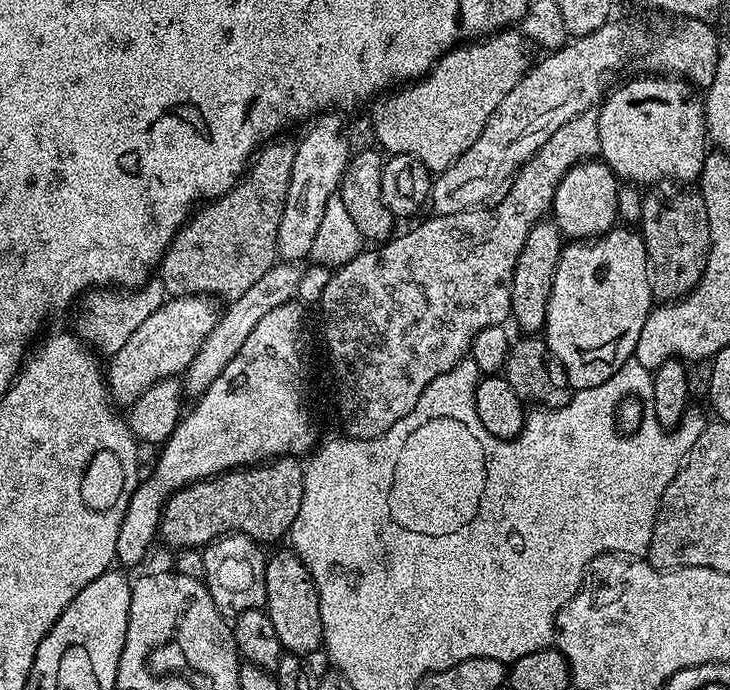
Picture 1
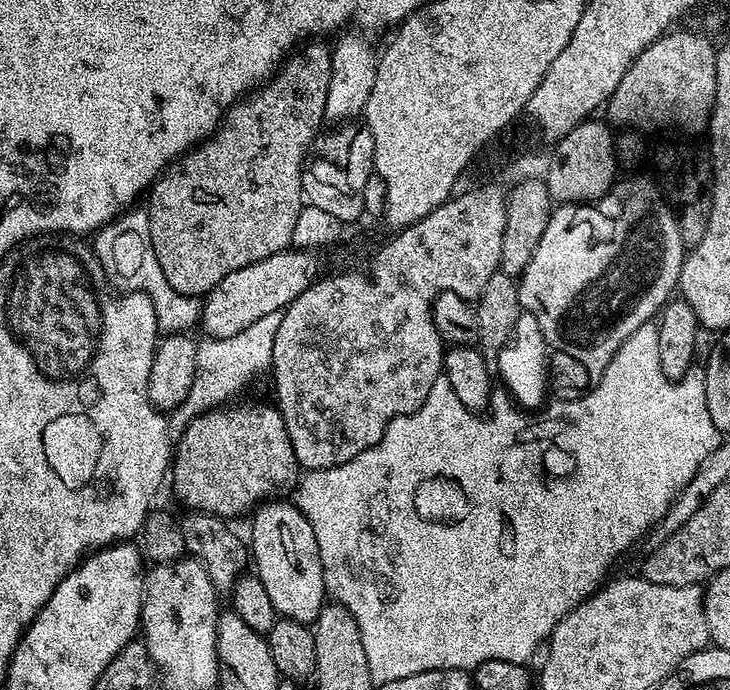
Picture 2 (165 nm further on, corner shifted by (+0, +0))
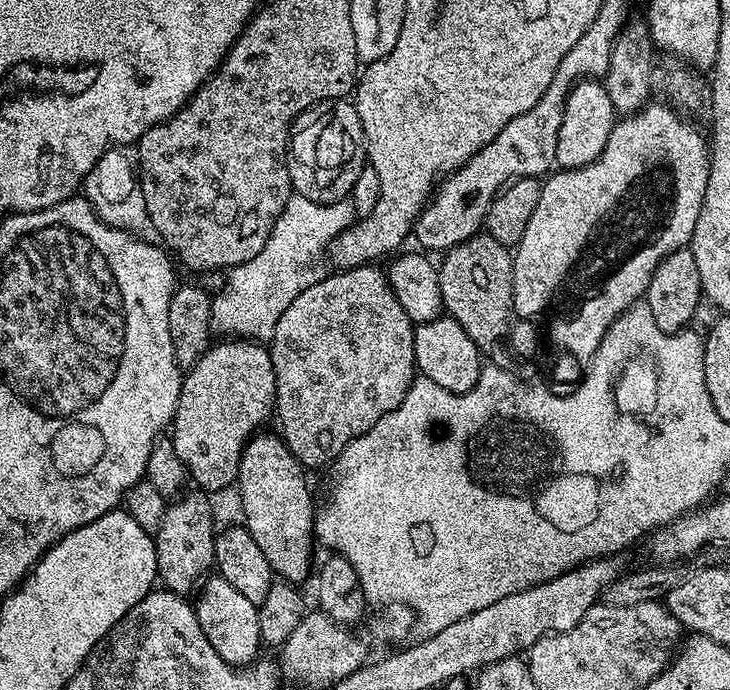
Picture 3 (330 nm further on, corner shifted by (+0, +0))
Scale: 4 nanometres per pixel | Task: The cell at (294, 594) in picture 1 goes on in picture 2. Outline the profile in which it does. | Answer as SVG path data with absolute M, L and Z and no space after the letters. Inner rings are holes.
M284 498L269 499L251 513L250 560L254 565L254 575L260 579L262 586L266 586L266 595L270 597L270 602L274 602L277 617L312 626L315 625L318 614L326 603L322 558L318 554L318 538L314 538L314 526L310 526L302 510L296 507L295 503L288 501L287 504L286 501L287 499Z

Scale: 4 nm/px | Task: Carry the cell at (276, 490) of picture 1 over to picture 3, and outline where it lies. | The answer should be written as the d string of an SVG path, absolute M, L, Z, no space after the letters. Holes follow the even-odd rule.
M224 338L219 342L221 344L213 343L204 351L202 358L198 358L198 362L194 362L194 366L183 373L180 382L180 393L178 394L178 406L176 407L176 412L172 416L170 425L170 439L172 445L174 446L174 450L178 450L178 458L182 458L184 468L188 472L191 483L196 483L193 485L195 485L197 489L203 490L208 494L222 491L227 484L235 485L237 483L240 475L240 459L244 453L245 444L252 439L257 430L263 429L260 427L267 422L268 416L270 420L276 407L276 375L274 374L274 362L272 361L271 351L269 351L263 343L243 338Z

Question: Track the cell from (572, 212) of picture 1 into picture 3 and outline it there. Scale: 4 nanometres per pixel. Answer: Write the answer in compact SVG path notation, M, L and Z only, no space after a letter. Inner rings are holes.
M596 78L577 80L568 92L564 103L562 122L558 126L558 150L555 167L560 170L581 168L598 158L606 150L610 130L616 125L618 113L606 94L603 83Z

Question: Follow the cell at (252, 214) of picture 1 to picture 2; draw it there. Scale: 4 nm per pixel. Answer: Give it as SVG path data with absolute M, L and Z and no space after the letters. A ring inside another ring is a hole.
M324 42L305 43L303 47L289 55L271 80L259 85L255 90L237 100L225 112L219 128L204 143L196 145L189 152L185 152L177 160L172 161L154 181L146 196L146 201L148 200L146 211L150 218L150 242L154 246L154 254L158 254L158 266L162 266L162 274L166 274L166 282L170 282L170 286L175 292L180 293L181 296L203 297L211 288L218 286L218 282L222 282L222 278L226 278L226 274L247 264L258 262L262 258L270 258L270 254L285 251L292 244L294 226L298 223L298 214L306 206L304 187L302 186L306 161L317 143L316 131L319 130L320 124L325 123L324 115L326 114L326 96L330 91L331 65L332 48L329 45L324 45Z

